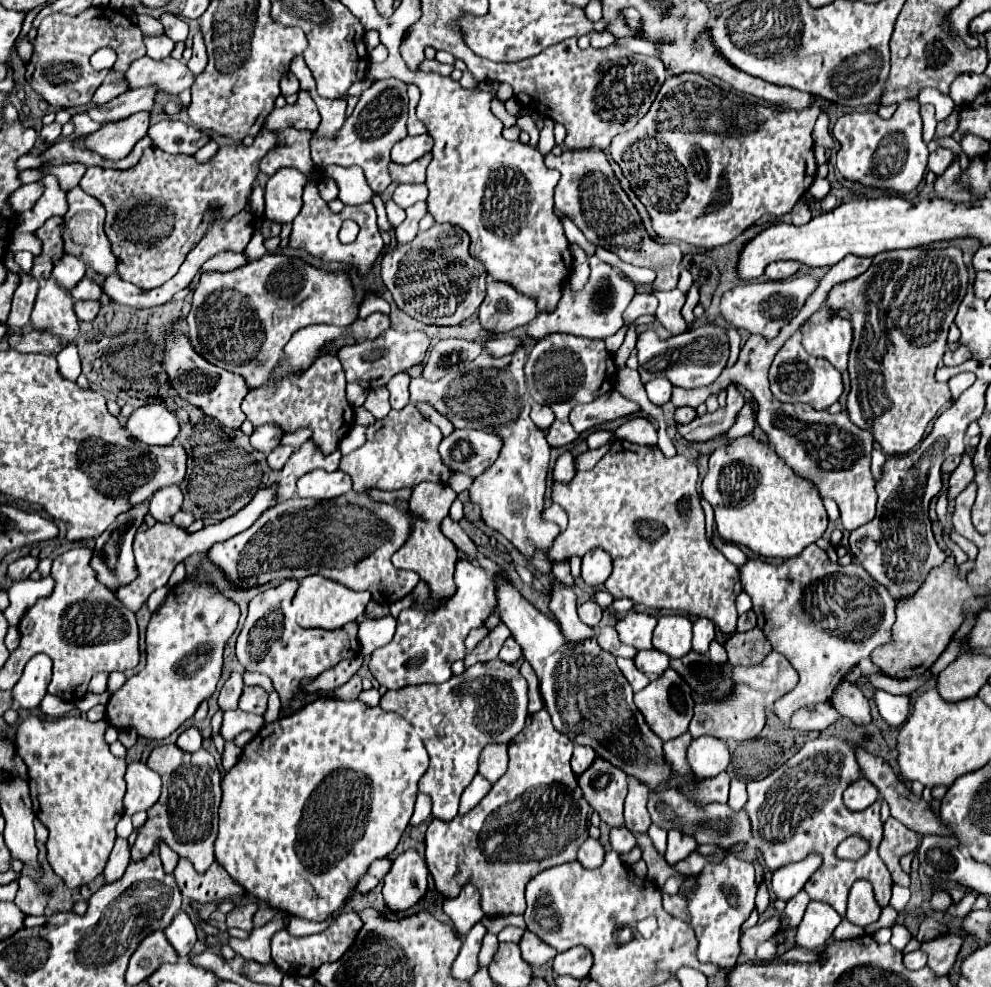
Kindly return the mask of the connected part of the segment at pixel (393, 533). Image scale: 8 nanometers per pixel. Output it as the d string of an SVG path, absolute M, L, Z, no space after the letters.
M351 493L331 501L293 497L269 507L247 531L215 543L209 559L217 563L231 581L243 587L323 575L353 591L371 591L373 601L391 605L409 595L419 575L393 567L391 555L405 545L411 533L411 517L397 505L377 503L367 495Z

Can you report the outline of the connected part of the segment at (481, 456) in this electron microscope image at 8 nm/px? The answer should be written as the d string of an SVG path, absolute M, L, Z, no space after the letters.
M455 429L439 445L441 459L453 471L477 477L497 459L503 441L481 429Z

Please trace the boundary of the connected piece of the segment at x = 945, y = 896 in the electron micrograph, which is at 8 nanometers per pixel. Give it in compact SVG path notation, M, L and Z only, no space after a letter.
M935 891L933 897L931 897L933 909L935 911L941 911L941 913L945 913L945 909L949 909L951 903L953 903L953 899L951 899L951 895L947 891Z

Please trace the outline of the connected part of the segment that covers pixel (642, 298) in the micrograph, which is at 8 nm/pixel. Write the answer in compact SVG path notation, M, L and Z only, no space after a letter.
M651 293L635 295L633 301L629 303L629 307L623 313L623 319L625 319L627 329L629 329L629 323L635 327L635 319L639 315L647 315L647 313L655 313L655 311L657 311L657 297L655 295L651 295Z

